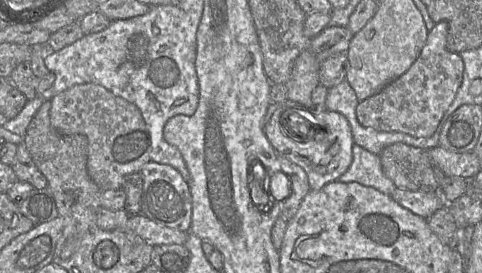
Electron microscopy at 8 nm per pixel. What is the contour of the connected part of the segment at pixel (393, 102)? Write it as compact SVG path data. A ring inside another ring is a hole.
M436 23L428 32L426 43L412 66L377 94L359 102L356 116L362 126L383 132L402 132L416 138L434 134L455 98L464 72L459 53L446 48L447 34L448 23Z

